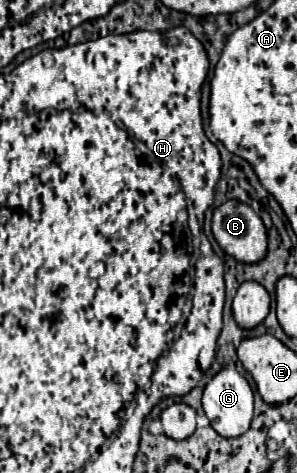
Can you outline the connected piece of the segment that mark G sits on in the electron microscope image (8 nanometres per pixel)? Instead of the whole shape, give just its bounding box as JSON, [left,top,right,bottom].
[202,367,252,439]

